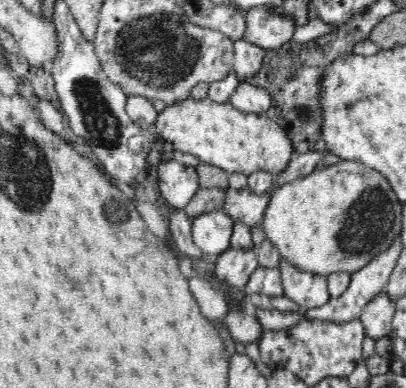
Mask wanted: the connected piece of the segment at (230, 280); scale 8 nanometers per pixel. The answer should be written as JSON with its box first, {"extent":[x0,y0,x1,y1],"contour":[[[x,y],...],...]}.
{"extent":[214,247,258,291],"contour":[[[230,247],[217,257],[214,273],[224,285],[244,291],[249,275],[258,266],[258,256],[254,250],[239,251]]]}

